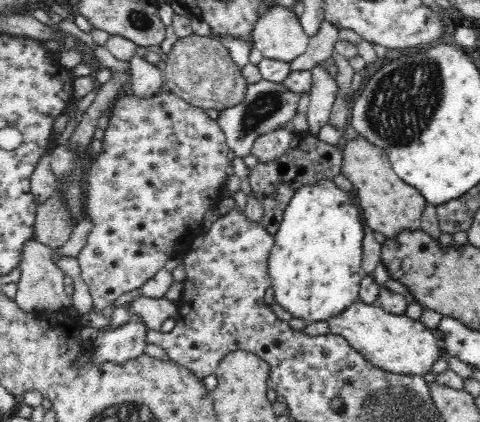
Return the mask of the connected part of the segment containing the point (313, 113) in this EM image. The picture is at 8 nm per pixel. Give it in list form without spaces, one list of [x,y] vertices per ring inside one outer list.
[[[321,63],[311,69],[312,87],[310,89],[310,102],[307,110],[308,133],[318,135],[322,127],[327,125],[333,103],[337,99],[339,84],[327,69],[327,64]]]

